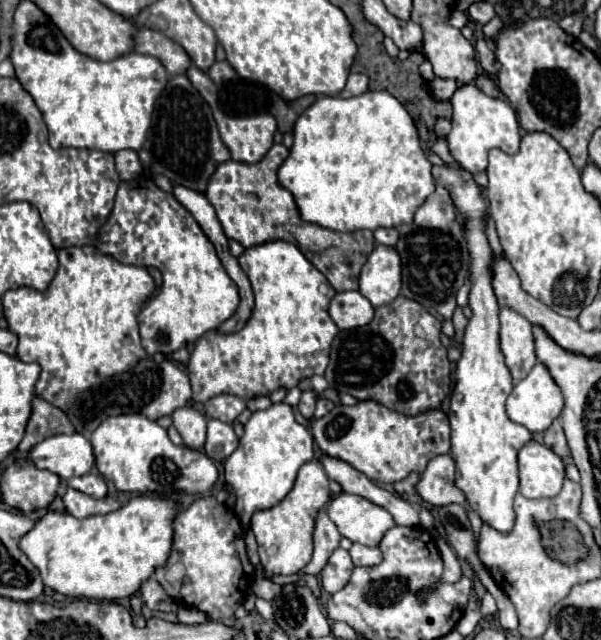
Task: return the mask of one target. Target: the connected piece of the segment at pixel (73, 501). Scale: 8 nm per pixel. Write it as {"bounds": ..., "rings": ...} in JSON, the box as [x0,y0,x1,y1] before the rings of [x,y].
{"bounds":[63,489,121,519],"rings":[[[67,489],[63,503],[65,503],[67,513],[71,513],[73,517],[79,517],[79,519],[89,517],[89,515],[105,515],[105,513],[117,511],[121,507],[121,503],[117,499],[111,499],[110,496],[93,499],[93,497],[83,495],[81,491],[75,491],[75,489]]]}

